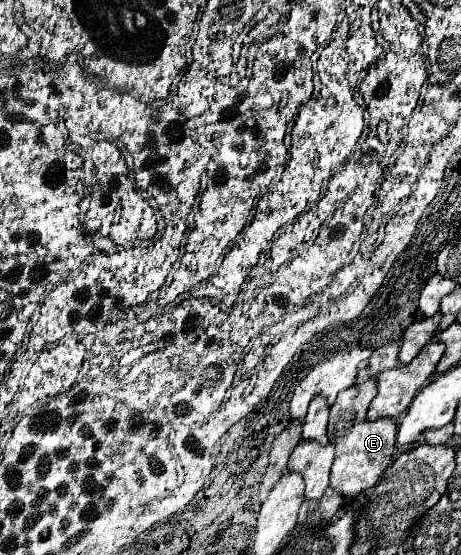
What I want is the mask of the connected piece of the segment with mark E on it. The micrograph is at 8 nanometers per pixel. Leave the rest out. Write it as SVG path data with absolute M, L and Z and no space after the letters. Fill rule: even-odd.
M369 379L361 385L353 385L341 391L331 405L329 415L329 441L335 445L335 461L331 467L331 487L343 497L357 497L361 491L373 487L385 469L391 465L395 455L397 425L393 419L367 421L367 409L377 395L377 381Z

